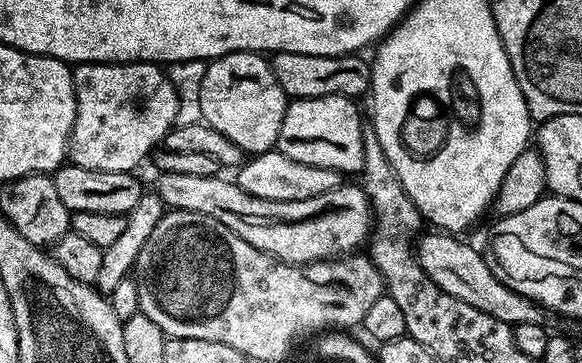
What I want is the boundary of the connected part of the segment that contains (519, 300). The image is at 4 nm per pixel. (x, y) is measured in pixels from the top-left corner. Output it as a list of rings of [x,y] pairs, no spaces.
[[[432,230],[429,233],[429,236],[421,238],[420,244],[418,240],[414,251],[422,270],[430,278],[430,282],[434,282],[434,286],[446,290],[446,294],[462,302],[470,302],[474,310],[482,310],[482,314],[490,314],[490,318],[498,318],[498,322],[513,326],[526,322],[545,323],[545,309],[530,298],[510,290],[510,286],[506,286],[496,277],[493,265],[488,265],[470,245],[463,244],[460,241],[463,239],[443,230]]]

